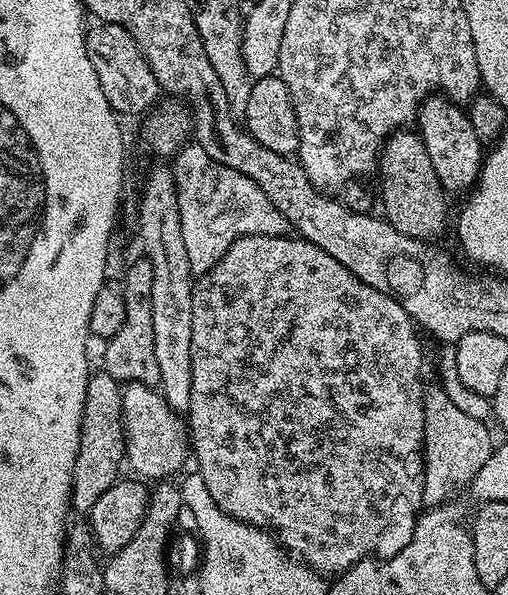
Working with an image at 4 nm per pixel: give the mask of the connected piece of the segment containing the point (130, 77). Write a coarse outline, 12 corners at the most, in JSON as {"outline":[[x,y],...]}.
{"outline":[[96,22],[87,52],[120,116],[156,106],[159,82],[125,28]]}

